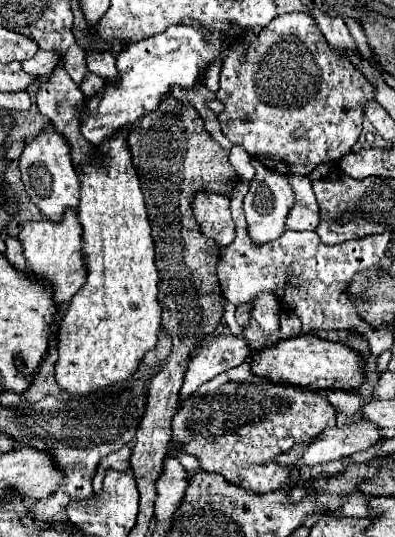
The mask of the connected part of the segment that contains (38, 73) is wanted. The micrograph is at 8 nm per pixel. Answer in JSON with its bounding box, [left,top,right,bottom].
[23,49,61,77]

